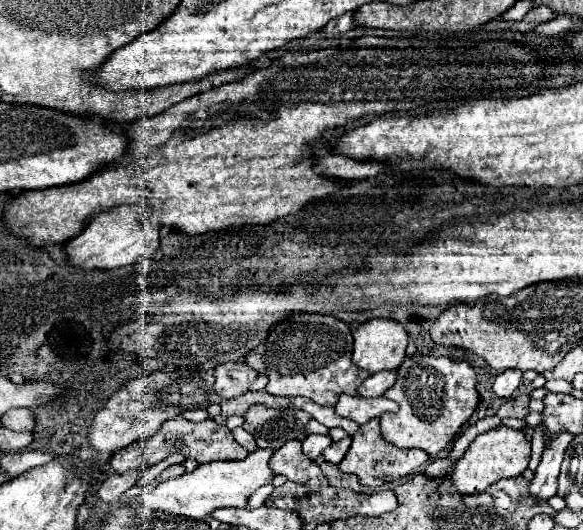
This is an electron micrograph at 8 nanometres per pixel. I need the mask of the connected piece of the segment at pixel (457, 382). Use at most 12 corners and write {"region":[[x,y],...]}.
{"region":[[415,352],[381,434],[441,452],[479,404],[467,362]]}

